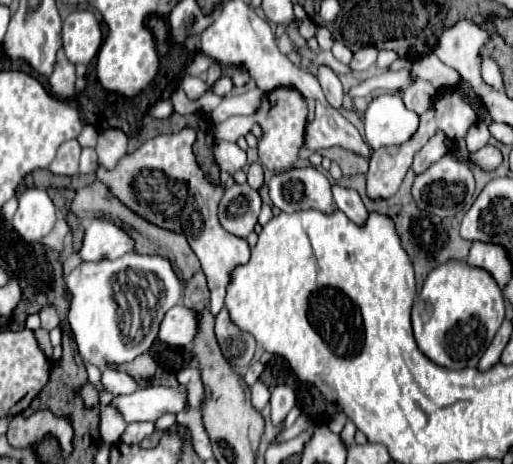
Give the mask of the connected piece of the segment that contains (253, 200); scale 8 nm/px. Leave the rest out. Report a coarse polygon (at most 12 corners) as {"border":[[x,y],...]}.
{"border":[[248,184],[226,188],[218,210],[230,234],[246,238],[262,198]]}

